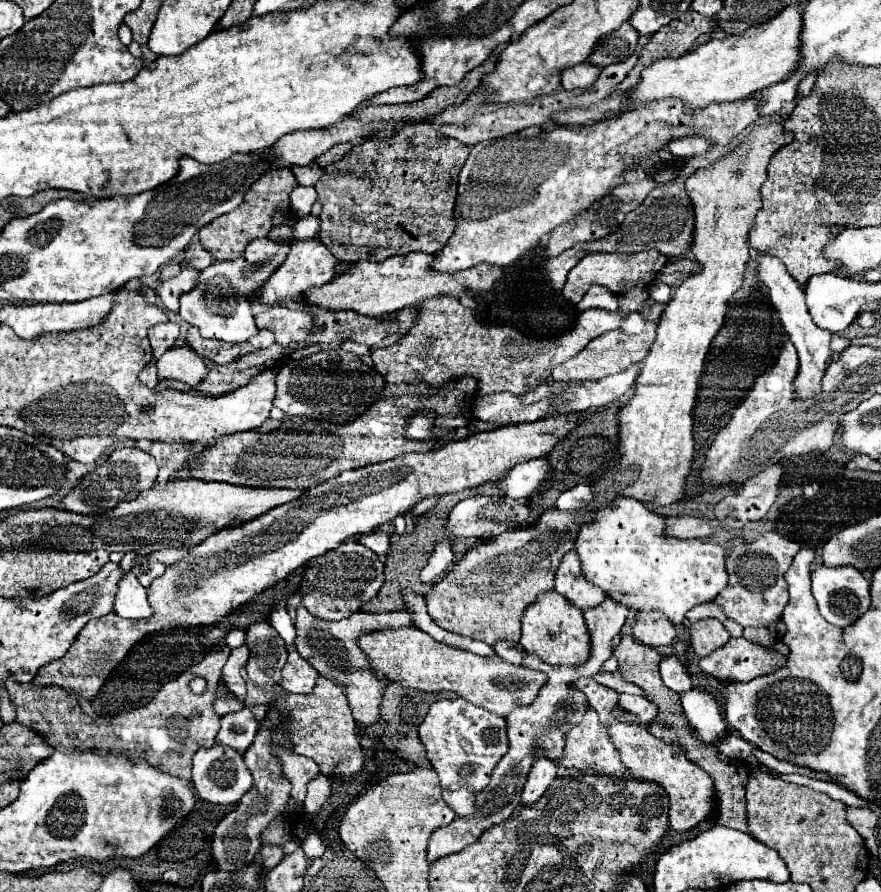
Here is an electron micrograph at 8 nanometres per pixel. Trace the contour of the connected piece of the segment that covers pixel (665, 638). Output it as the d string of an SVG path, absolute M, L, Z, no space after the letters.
M637 614L637 620L633 624L633 636L647 646L671 646L677 642L677 630L667 620L661 618L661 614Z

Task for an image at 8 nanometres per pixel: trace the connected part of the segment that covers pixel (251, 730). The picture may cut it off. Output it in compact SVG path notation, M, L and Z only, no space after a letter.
M245 706L243 710L225 714L221 718L221 730L217 734L217 742L225 744L233 750L239 750L243 754L253 744L257 730L259 730L257 720L255 720L251 708Z

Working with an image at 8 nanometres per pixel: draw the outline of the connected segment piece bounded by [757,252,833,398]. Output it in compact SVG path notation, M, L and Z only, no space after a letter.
M759 252L757 254L757 280L761 284L765 284L769 288L769 296L771 296L771 302L773 306L777 308L779 312L779 318L781 318L781 324L783 328L791 334L791 342L795 344L797 352L799 352L799 374L797 374L797 396L799 398L809 398L813 394L817 394L817 390L821 388L821 378L825 374L825 368L827 368L827 360L831 356L831 340L833 340L833 332L829 330L823 330L819 328L813 320L811 320L811 314L805 306L805 298L803 298L803 288L801 284L797 284L785 264L771 256L771 254L765 254L765 252Z

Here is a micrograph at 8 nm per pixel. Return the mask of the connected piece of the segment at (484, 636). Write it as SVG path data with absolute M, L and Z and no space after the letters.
M561 510L545 512L537 524L515 532L503 532L489 544L469 550L427 592L427 612L445 630L495 644L499 640L519 642L519 620L523 610L535 602L537 592L553 588L559 560L573 548L577 518Z

